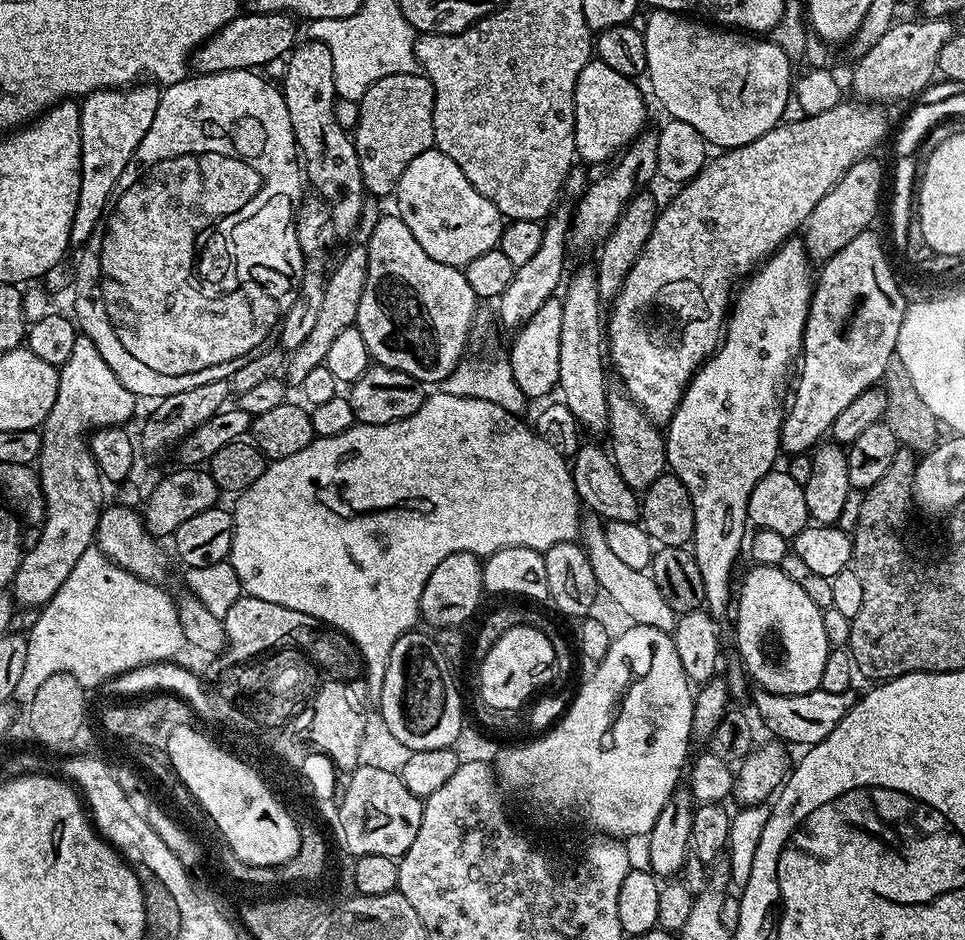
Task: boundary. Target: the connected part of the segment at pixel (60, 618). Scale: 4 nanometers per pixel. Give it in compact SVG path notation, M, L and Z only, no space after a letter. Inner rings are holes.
M97 546L88 548L86 554L78 558L74 570L70 570L66 582L58 586L58 594L54 594L54 598L50 598L50 602L40 609L40 617L34 628L26 633L29 644L26 666L18 681L15 703L21 706L31 704L34 694L38 694L38 686L42 686L42 682L54 674L70 674L78 678L84 689L92 690L99 689L123 672L179 657L179 652L186 648L182 624L175 599L167 596L164 590L161 585L136 577L134 573L116 565Z

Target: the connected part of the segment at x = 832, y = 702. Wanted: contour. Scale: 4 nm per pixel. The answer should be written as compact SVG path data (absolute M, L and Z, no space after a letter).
M815 688L812 692L798 694L797 696L783 696L763 690L757 691L756 712L760 715L760 720L773 732L777 741L785 745L804 744L811 746L822 742L842 722L844 715L849 712L852 705L856 703L858 696L855 691L849 690L830 694L821 688Z

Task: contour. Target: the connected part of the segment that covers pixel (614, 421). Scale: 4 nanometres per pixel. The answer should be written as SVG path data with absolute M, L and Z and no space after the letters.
M620 390L608 393L608 427L606 429L610 455L616 464L618 474L626 478L632 488L643 490L650 487L659 476L665 475L668 454L664 450L665 433L652 423L643 408Z

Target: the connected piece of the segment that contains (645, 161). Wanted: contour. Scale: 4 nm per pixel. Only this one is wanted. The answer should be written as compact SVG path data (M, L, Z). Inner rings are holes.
M656 130L641 132L637 139L619 153L618 159L607 169L609 172L605 176L598 177L593 184L591 181L585 187L583 194L575 201L576 209L573 207L570 212L572 224L568 227L568 242L573 253L599 249L610 230L614 230L625 206L638 193L645 191L652 179L657 179L659 137L659 131Z

